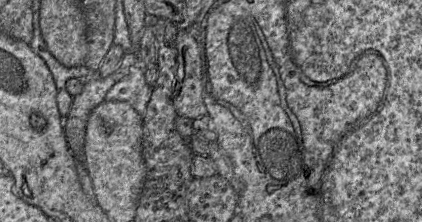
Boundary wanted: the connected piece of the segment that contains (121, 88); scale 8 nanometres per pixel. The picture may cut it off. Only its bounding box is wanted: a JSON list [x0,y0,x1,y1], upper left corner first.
[104,63,153,118]

